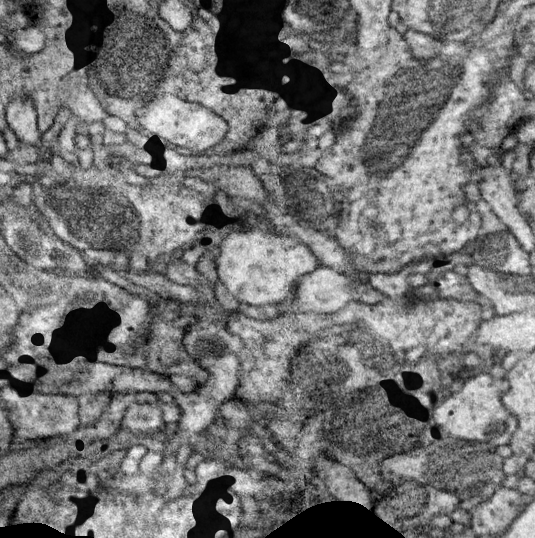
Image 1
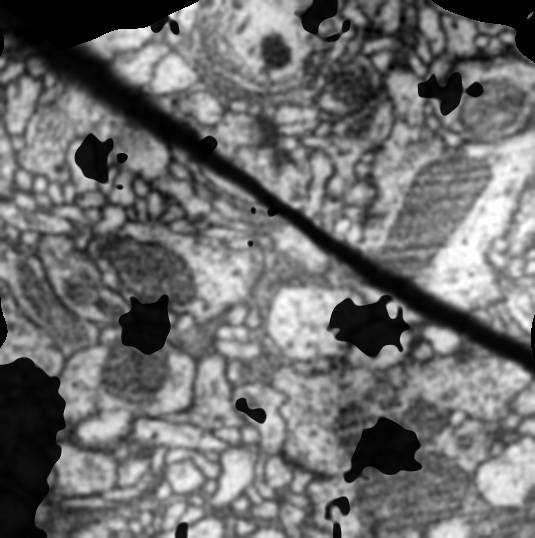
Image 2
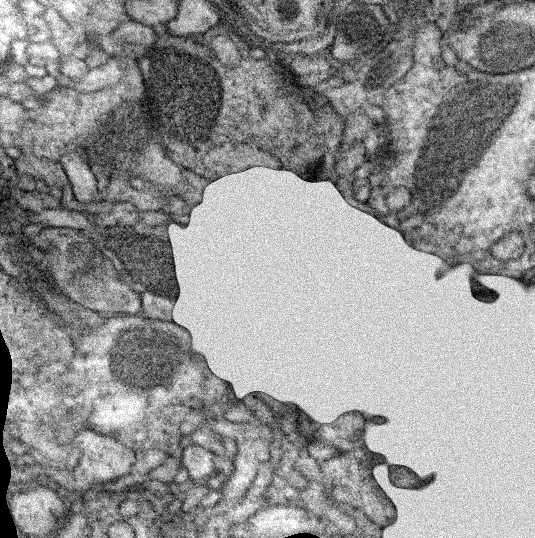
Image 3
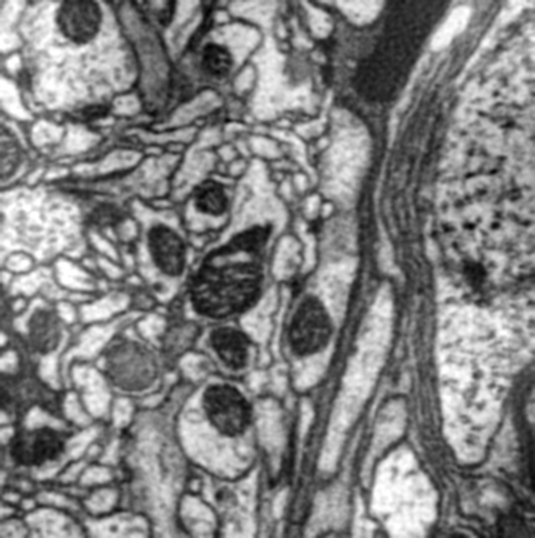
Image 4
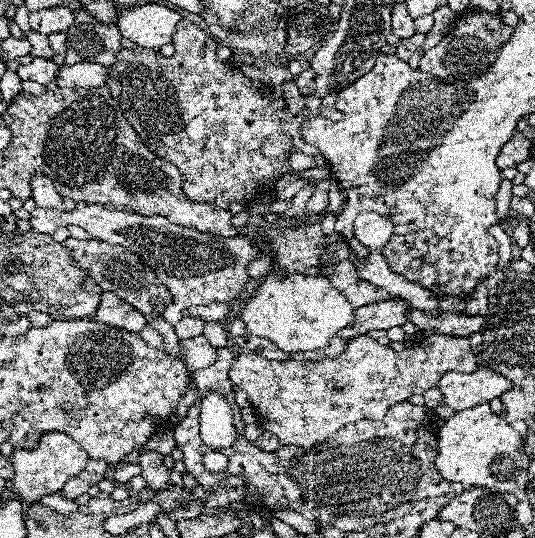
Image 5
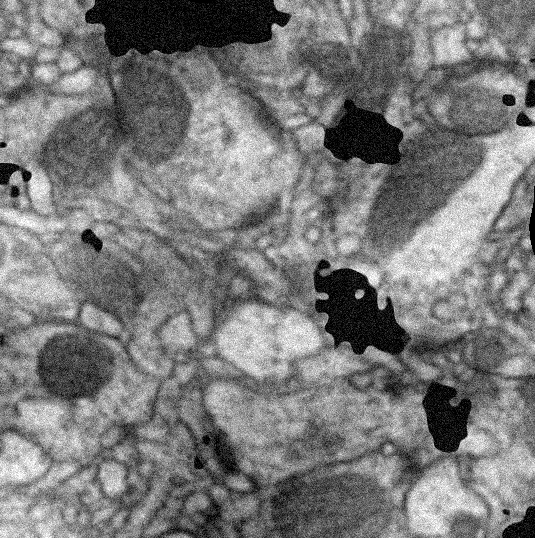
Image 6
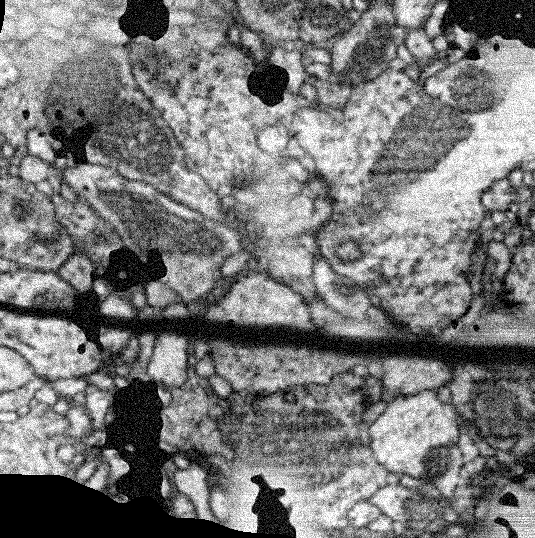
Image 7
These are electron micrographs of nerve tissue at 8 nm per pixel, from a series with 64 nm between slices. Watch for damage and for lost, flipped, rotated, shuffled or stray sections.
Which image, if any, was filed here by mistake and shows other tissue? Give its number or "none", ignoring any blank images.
4

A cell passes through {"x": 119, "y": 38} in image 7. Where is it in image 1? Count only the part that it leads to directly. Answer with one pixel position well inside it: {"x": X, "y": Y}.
{"x": 31, "y": 40}

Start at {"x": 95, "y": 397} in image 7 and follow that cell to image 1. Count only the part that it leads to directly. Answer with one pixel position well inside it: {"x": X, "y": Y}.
{"x": 141, "y": 418}

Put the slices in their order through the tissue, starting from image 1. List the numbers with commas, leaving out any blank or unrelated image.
1, 2, 3, 6, 5, 7

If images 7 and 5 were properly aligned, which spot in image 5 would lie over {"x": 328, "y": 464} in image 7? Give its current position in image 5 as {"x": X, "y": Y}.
{"x": 396, "y": 489}

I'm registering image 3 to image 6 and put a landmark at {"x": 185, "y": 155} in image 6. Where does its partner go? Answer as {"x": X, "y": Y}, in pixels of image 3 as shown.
{"x": 224, "y": 133}

